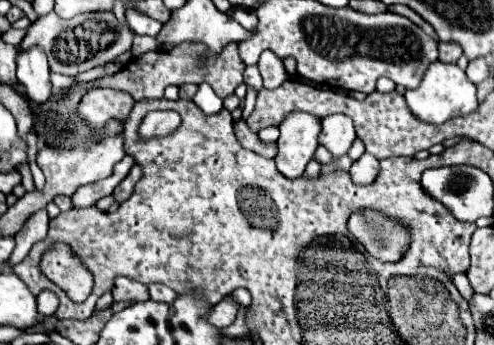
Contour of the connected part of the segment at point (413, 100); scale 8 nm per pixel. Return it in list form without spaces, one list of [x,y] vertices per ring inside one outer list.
[[[436,60],[426,68],[420,86],[406,90],[404,98],[416,118],[422,118],[424,122],[434,122],[434,124],[442,124],[454,116],[470,114],[478,108],[476,86],[466,78],[464,70],[460,70],[458,64],[444,64],[440,60]]]

